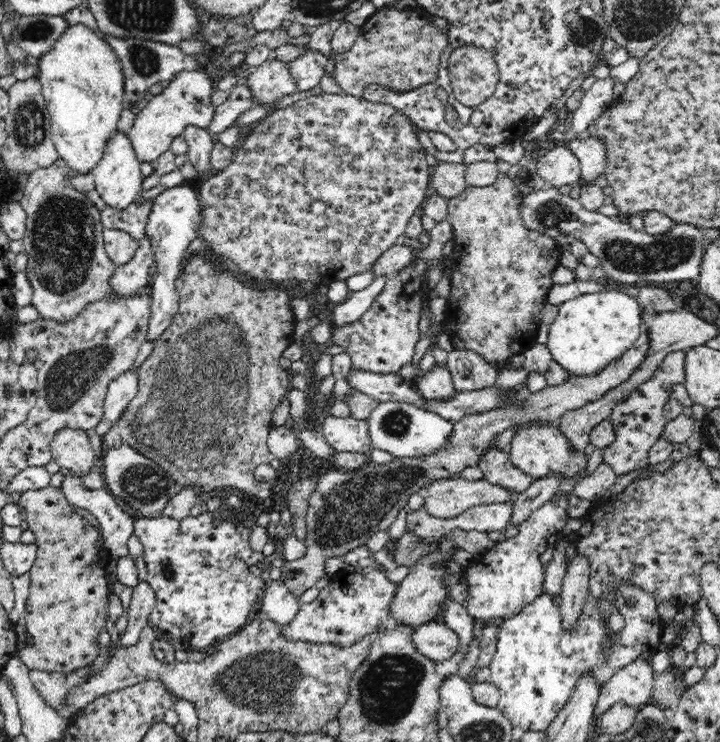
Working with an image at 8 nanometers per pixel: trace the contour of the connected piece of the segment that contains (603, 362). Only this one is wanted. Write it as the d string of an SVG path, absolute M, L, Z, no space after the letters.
M616 289L581 294L558 305L559 311L549 326L546 346L552 358L571 375L592 376L604 370L606 366L618 360L638 340L643 325L643 310L637 299Z

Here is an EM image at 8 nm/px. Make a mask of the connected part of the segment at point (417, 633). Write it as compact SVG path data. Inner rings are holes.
M438 619L414 627L414 632L412 632L410 638L416 650L433 661L440 660L442 662L442 660L452 658L456 654L456 650L458 650L458 634L448 628L444 622L438 624Z

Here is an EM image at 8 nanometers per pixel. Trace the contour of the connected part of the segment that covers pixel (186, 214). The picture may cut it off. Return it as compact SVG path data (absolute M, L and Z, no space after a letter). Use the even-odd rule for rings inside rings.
M190 182L184 185L175 186L166 189L154 198L154 206L144 237L152 241L154 257L156 257L157 271L151 276L150 290L148 295L150 299L150 320L146 333L148 342L156 342L166 328L174 320L174 314L178 312L179 296L176 291L175 282L180 274L182 261L186 258L186 250L192 244L192 241L198 236L198 226L202 224L203 212L201 212L200 203L198 202L198 190L196 183Z

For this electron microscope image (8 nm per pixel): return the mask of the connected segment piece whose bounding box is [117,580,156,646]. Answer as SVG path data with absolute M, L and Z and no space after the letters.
M147 581L138 582L128 607L128 624L119 635L117 646L132 646L138 642L142 629L148 624L149 616L156 606L154 589Z

